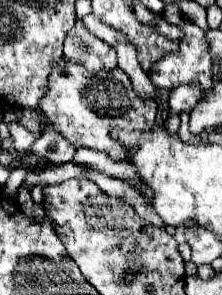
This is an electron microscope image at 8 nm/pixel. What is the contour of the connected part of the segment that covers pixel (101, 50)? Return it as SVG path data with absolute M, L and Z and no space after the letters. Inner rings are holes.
M80 20L64 40L64 60L82 64L92 74L100 72L102 68L108 72L116 68L114 48L108 46L104 40L96 38L94 34L90 34Z

